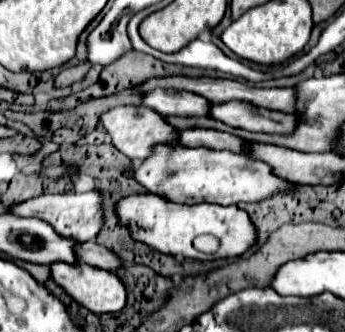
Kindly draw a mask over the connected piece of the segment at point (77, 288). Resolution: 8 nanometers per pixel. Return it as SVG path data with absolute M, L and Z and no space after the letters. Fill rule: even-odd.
M63 261L53 263L49 269L51 269L51 279L57 285L61 285L79 305L87 307L89 311L101 315L101 313L121 311L125 307L127 293L125 293L125 287L115 273L105 271L105 269L95 269L95 267L83 265L83 263L63 263Z

